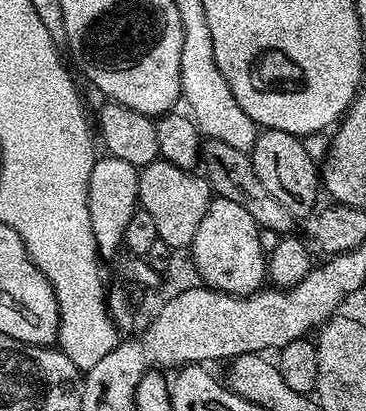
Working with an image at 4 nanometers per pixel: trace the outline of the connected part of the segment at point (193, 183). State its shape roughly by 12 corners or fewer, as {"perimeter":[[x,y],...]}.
{"perimeter":[[157,161],[138,206],[171,251],[194,242],[212,201],[201,173]]}

